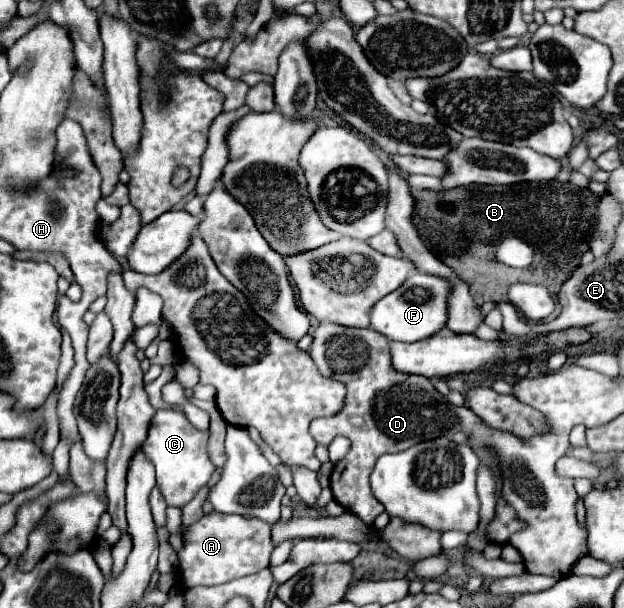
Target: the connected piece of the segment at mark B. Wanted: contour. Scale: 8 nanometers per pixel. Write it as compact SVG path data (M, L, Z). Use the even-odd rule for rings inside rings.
M528 182L528 184L512 184L512 186L460 186L446 192L432 192L432 190L412 190L412 196L416 200L416 208L412 214L414 226L418 226L418 232L428 246L442 262L468 282L470 294L478 306L484 302L506 302L506 292L516 282L532 282L542 284L550 290L552 296L558 294L560 286L570 278L572 270L580 264L582 252L588 248L588 234L592 234L592 210L596 210L596 202L600 196L592 194L586 188L576 188L568 182ZM496 234L504 236L516 236L524 238L534 248L534 264L526 270L512 270L502 264L498 264L492 254L474 252L472 258L468 258L468 246L472 244L488 244L494 246Z

